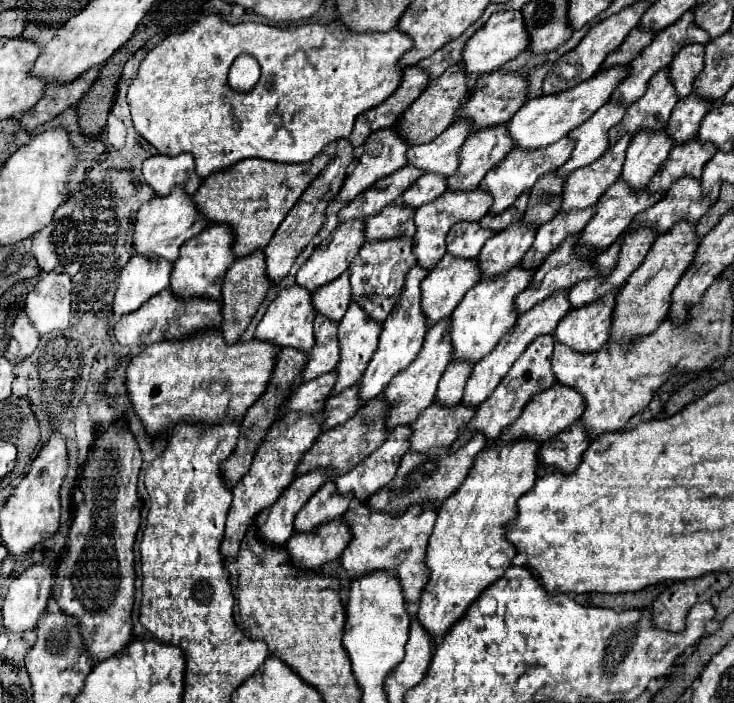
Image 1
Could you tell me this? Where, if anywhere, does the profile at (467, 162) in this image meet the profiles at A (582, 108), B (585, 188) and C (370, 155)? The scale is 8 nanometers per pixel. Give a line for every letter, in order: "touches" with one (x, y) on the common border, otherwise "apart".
A: touches (510, 135)
B: apart
C: apart

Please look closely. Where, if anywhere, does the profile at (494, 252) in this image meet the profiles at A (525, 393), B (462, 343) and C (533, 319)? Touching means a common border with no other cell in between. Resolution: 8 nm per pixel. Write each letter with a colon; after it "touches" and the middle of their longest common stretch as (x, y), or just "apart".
A: apart
B: touches (502, 272)
C: apart

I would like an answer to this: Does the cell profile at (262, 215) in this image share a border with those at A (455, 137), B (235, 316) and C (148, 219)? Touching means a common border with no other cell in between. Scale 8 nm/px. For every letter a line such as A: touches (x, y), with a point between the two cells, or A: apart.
A: apart
B: touches (251, 253)
C: touches (200, 210)

